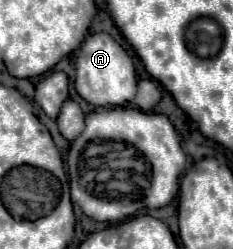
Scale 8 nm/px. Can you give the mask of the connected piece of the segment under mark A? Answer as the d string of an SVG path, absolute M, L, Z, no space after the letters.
M92 33L76 51L76 81L78 95L96 107L126 105L136 95L136 71L128 53L108 33Z

